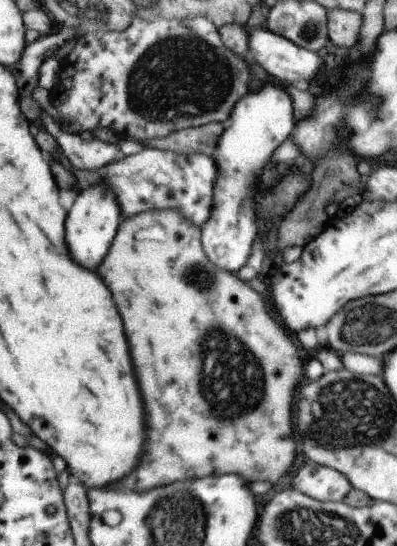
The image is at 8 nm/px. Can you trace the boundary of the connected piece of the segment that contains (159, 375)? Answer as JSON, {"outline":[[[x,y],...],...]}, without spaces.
{"outline":[[[163,208],[145,213],[137,213],[125,217],[121,221],[121,233],[117,233],[117,241],[113,241],[113,249],[109,249],[109,257],[99,265],[101,277],[109,281],[109,289],[113,289],[113,297],[117,297],[117,305],[121,305],[121,317],[125,317],[125,329],[129,329],[129,349],[133,349],[133,365],[137,365],[137,377],[141,377],[141,389],[145,389],[145,405],[149,405],[149,453],[145,453],[145,461],[141,461],[141,469],[133,473],[133,477],[125,477],[125,481],[117,481],[109,487],[119,490],[137,489],[145,491],[155,485],[167,485],[179,479],[220,476],[223,474],[239,474],[249,481],[277,481],[287,473],[295,459],[295,439],[291,439],[291,401],[295,385],[301,377],[301,359],[299,351],[293,345],[291,337],[285,329],[273,321],[267,313],[265,303],[259,293],[255,293],[247,283],[235,274],[214,266],[206,257],[200,244],[200,229],[193,225],[176,209]]]}

